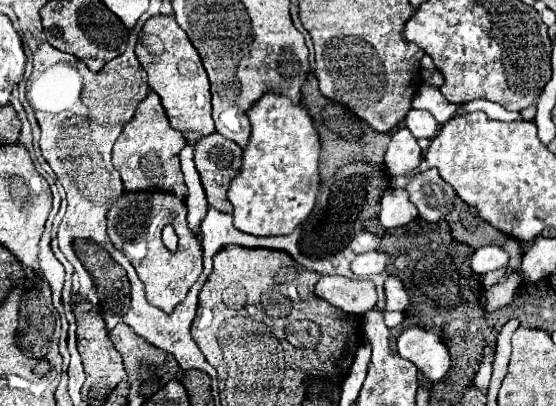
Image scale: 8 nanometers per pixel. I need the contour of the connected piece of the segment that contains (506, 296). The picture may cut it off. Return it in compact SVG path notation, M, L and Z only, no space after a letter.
M512 272L502 284L496 284L486 290L486 312L494 312L496 308L504 308L512 302L514 292L520 286L520 274Z

